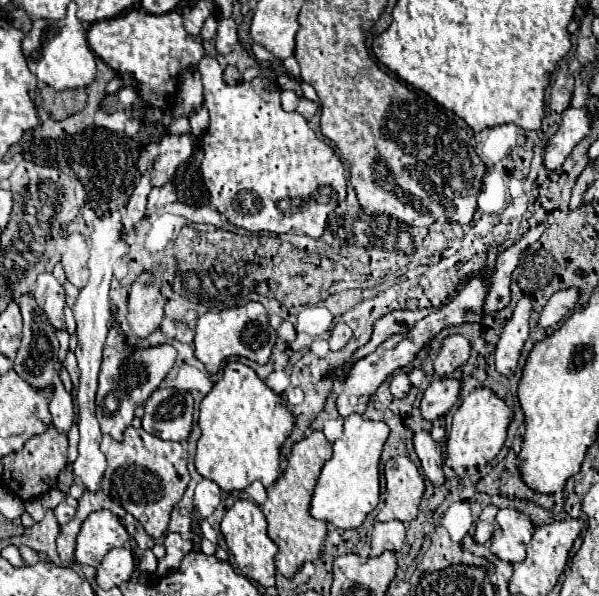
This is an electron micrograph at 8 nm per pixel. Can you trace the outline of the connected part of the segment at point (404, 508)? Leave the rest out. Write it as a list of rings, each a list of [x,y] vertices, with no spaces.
[[[408,456],[390,458],[384,464],[386,476],[386,504],[378,512],[378,520],[400,520],[404,524],[412,522],[418,514],[418,504],[424,494],[424,478],[420,476],[416,464]]]

